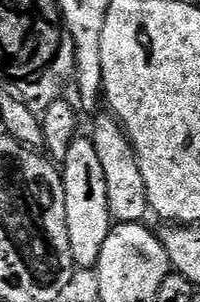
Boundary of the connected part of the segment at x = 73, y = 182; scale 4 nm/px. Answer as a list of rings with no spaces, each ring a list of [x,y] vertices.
[[[78,137],[67,149],[67,157],[60,164],[61,180],[65,190],[67,205],[67,241],[71,241],[71,257],[78,268],[96,268],[99,253],[103,253],[103,241],[107,241],[111,220],[107,205],[107,181],[103,177],[103,165],[99,161],[99,153],[95,153],[92,138]]]

